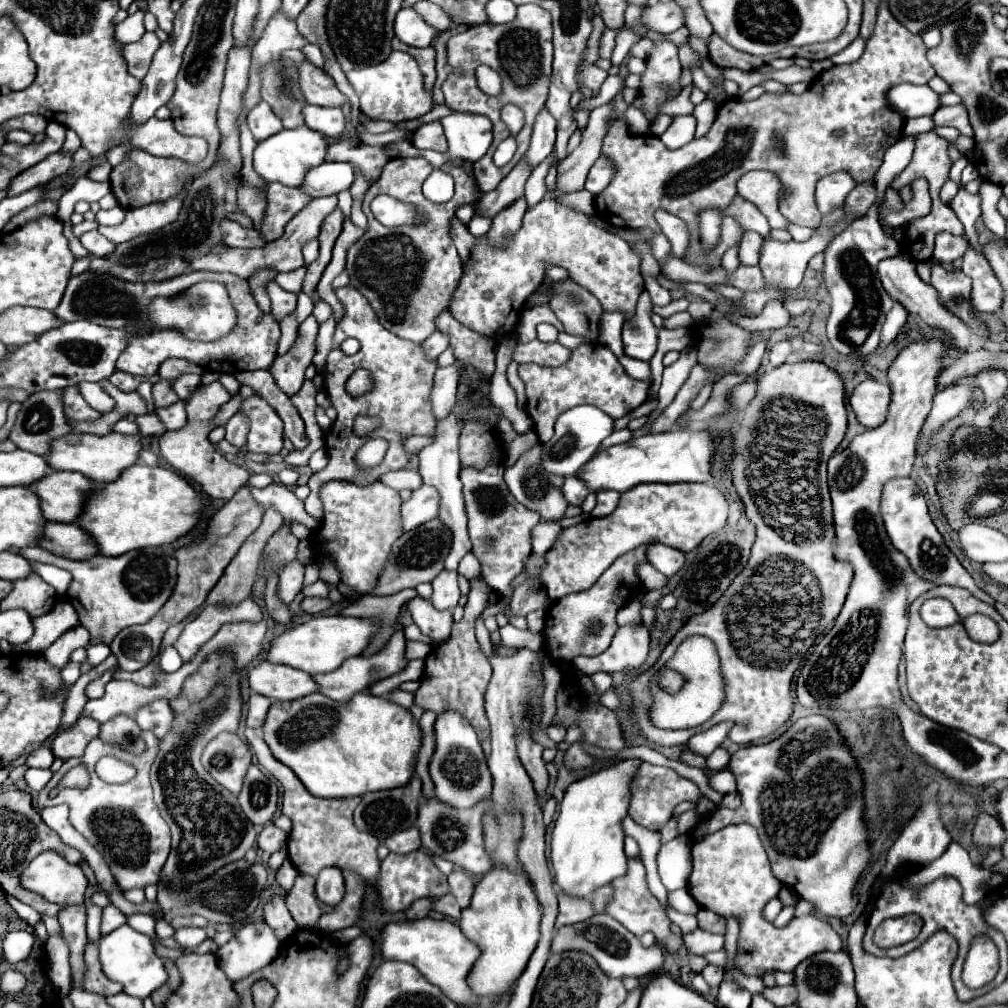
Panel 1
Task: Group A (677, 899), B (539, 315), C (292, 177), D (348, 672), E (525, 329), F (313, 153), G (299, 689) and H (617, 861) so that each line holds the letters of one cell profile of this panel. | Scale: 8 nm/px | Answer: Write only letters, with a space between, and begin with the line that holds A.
A
B E
C F
D
G
H

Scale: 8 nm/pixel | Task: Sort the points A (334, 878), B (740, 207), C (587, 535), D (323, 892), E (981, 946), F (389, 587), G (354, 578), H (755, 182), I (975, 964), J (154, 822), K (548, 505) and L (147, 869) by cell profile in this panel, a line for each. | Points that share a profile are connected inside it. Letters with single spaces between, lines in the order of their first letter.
A D
B
C
E I
F
G
H
J L
K

